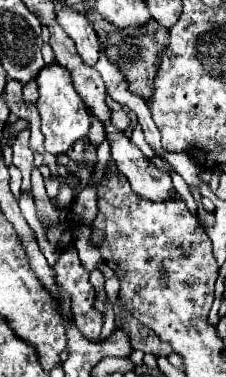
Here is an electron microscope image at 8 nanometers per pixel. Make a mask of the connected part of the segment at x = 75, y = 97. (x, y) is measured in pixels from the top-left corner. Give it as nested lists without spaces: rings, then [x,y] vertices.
[[[58,63],[44,65],[38,71],[34,81],[38,83],[38,91],[40,91],[36,107],[38,107],[38,113],[42,119],[42,133],[46,137],[46,143],[44,143],[46,151],[52,155],[66,153],[78,139],[84,139],[88,135],[90,115],[86,111],[86,105],[82,103],[82,97],[76,93],[68,71]]]

